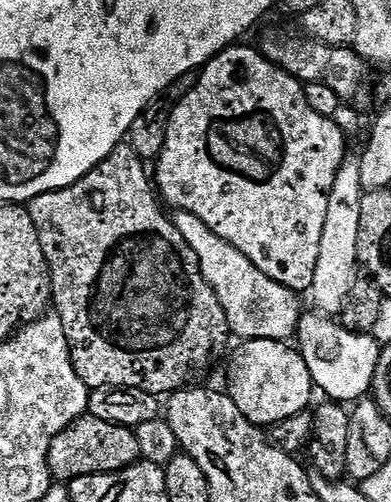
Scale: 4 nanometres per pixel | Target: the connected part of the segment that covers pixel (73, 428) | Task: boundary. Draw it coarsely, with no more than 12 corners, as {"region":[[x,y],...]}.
{"region":[[89,414],[48,452],[58,482],[141,459],[135,429]]}

